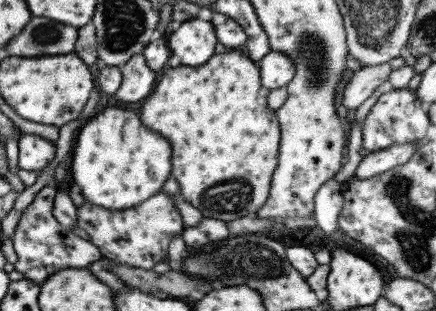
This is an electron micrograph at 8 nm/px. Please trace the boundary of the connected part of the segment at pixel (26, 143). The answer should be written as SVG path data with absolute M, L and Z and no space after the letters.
M21 134L17 143L17 166L21 170L44 169L55 154L55 144L33 134Z

